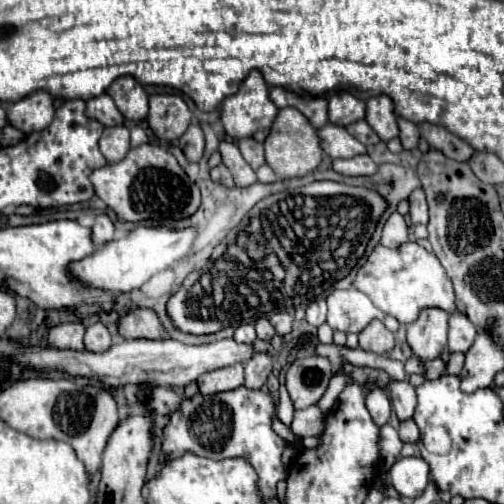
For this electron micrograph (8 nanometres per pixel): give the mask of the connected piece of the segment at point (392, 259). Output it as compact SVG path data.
M406 242L398 246L398 250L390 250L382 244L374 246L372 254L366 258L362 268L358 270L354 282L354 288L370 296L370 300L388 316L394 316L402 324L410 324L418 318L420 310L424 306L442 308L446 312L454 312L454 290L452 282L446 276L442 264L438 258L430 252L426 252L416 242Z

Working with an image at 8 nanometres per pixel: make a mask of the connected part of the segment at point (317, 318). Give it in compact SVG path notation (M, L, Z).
M318 298L306 308L306 322L312 326L320 326L326 322L326 300Z

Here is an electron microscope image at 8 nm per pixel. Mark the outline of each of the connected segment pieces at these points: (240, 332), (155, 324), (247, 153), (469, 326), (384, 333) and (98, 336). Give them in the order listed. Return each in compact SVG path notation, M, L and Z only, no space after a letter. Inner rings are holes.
M240 324L234 330L234 340L236 342L244 342L244 344L252 344L256 340L256 332L254 332L254 324Z
M140 308L128 312L124 318L120 318L118 330L124 338L150 338L158 340L164 334L164 326L154 310Z
M244 138L238 142L240 146L240 152L244 156L244 160L254 168L258 170L266 160L264 160L264 146L260 142L256 142L254 138Z
M454 312L448 320L448 350L466 352L476 338L476 326L466 318L466 314Z
M370 322L360 334L360 348L376 354L388 354L394 348L394 334L380 322Z
M102 322L90 324L84 334L84 346L90 352L106 352L112 346L112 336Z

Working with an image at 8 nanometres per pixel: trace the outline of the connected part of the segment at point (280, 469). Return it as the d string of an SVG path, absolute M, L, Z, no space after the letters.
M240 386L238 390L218 392L212 396L196 392L192 398L186 398L174 414L170 414L170 422L162 430L164 460L180 458L186 452L210 460L244 458L258 474L258 490L262 494L262 502L268 502L276 496L276 484L288 478L288 470L282 464L282 452L286 448L286 442L272 430L274 412L274 398L262 390L248 390Z

